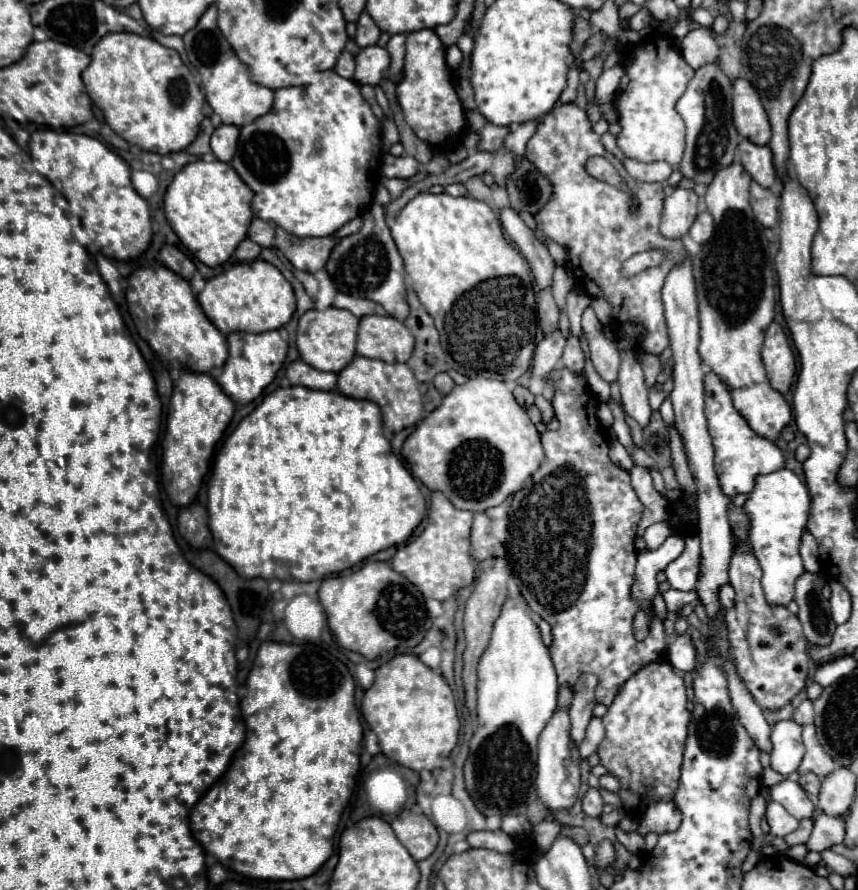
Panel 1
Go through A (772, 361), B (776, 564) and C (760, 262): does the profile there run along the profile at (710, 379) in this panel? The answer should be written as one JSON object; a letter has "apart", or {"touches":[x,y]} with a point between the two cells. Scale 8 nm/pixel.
{"A":"apart","B":{"touches":[760,475]},"C":{"touches":[739,411]}}

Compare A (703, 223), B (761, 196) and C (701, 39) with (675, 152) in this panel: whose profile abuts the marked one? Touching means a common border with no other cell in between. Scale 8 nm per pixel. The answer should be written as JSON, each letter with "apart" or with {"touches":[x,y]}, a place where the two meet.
{"A":"apart","B":"apart","C":{"touches":[685,59]}}

